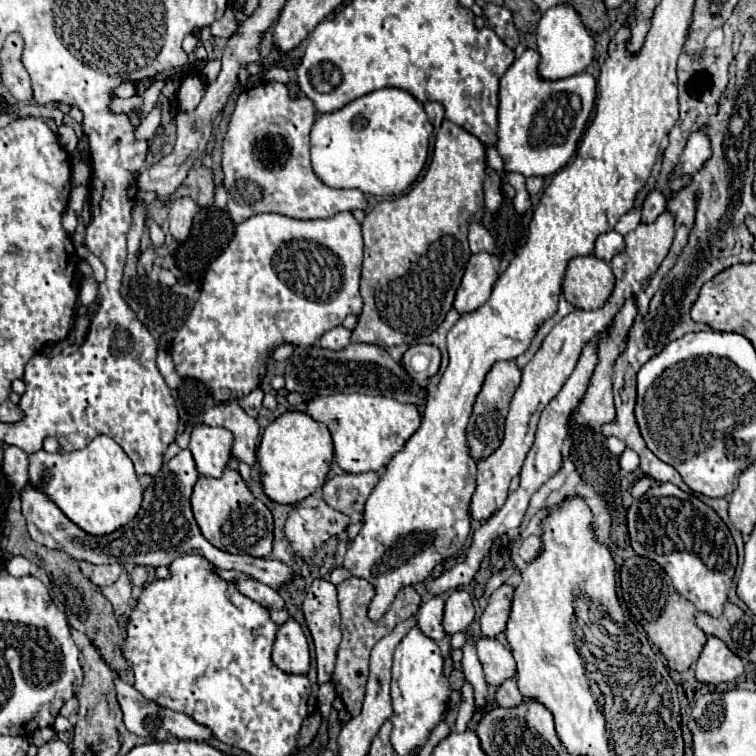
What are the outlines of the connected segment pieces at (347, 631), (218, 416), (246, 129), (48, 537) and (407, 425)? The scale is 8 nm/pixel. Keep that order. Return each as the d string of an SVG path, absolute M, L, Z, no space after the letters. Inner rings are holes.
M357 577L345 579L343 583L337 585L337 593L339 593L339 607L341 607L343 641L341 641L339 651L337 651L337 667L335 667L335 673L331 677L331 683L335 685L335 691L343 699L347 711L351 715L355 715L355 713L361 711L361 703L363 703L363 697L365 697L365 685L367 685L367 675L369 675L369 653L371 653L373 645L379 639L383 639L385 635L389 635L397 623L401 623L401 621L405 621L405 619L409 619L413 615L417 617L419 615L419 607L421 607L421 597L415 591L415 587L403 587L395 595L395 601L387 609L387 613L381 619L373 621L367 615L369 603L371 603L371 599L375 595L373 585L369 581L357 579Z
M237 403L229 405L215 405L205 413L207 425L225 427L235 435L233 455L253 467L257 463L257 437L259 437L259 423L255 417L247 415Z
M267 83L251 91L243 91L231 115L229 129L223 141L223 173L229 193L227 209L235 223L241 223L257 213L279 213L293 219L327 219L339 211L367 209L367 199L359 189L331 189L317 179L309 161L309 131L317 119L317 111L307 97L289 97L285 83Z
M183 449L179 455L175 455L169 463L161 467L161 471L153 477L153 483L145 491L143 505L139 513L121 529L109 533L109 535L89 535L83 529L79 529L71 519L65 517L65 513L37 487L27 483L21 489L21 511L23 517L27 519L27 531L33 541L49 547L49 549L59 549L69 553L77 561L89 561L95 565L105 565L105 563L121 563L121 565L169 565L173 559L179 555L187 553L199 553L205 559L209 559L217 569L235 569L243 571L257 581L281 589L285 583L289 583L295 577L295 571L277 561L277 559L259 559L251 555L231 555L225 551L219 551L213 547L199 531L193 513L191 513L191 493L193 485L197 483L199 473L193 463L193 455L189 449Z
M361 393L313 399L307 403L307 413L323 423L325 415L335 415L327 427L333 435L333 443L337 445L335 461L347 473L365 473L385 467L421 425L421 417L415 405L403 405L395 399L369 397Z

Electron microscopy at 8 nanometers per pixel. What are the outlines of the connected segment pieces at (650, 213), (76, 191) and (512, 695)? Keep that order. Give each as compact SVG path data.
M659 191L649 193L647 199L645 199L641 223L653 223L663 211L665 211L665 197L663 197Z
M78 186L71 189L68 207L75 211L78 218L88 196L89 189L84 186Z
M515 679L505 681L505 683L497 689L495 699L497 699L497 705L499 705L499 707L517 707L517 705L521 705L521 703L523 703L523 697L521 697L521 693L519 693L519 689L517 689L517 681L515 681Z

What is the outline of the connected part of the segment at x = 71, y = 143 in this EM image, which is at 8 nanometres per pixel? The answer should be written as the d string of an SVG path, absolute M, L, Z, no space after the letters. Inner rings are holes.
M63 124L59 127L57 134L62 147L69 154L72 154L77 149L79 141L73 128Z

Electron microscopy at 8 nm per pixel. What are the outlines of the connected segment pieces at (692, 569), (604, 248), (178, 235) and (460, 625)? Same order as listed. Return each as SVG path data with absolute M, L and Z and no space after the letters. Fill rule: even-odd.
M655 483L627 509L627 531L633 551L659 563L681 597L711 617L723 613L737 569L737 549L727 525L711 507L673 483Z
M617 231L603 233L595 241L595 257L603 259L603 261L611 261L621 251L625 251L625 243Z
M181 197L181 199L171 203L169 231L171 231L175 241L185 241L189 237L191 223L193 223L193 217L195 217L197 209L199 209L197 203L193 199L189 199L189 197Z
M455 589L447 603L445 603L445 617L443 617L443 627L447 635L465 631L471 621L473 621L473 599L465 589Z

